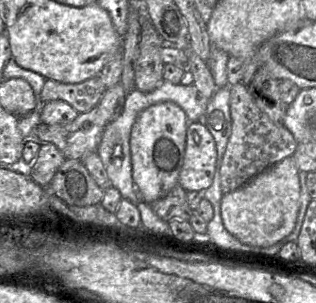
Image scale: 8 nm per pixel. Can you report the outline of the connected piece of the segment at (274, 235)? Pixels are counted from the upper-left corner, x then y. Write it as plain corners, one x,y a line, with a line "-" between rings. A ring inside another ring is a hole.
293,156
264,170
244,186
223,194
224,227
241,243
266,248
287,237
294,229
300,209
299,169

